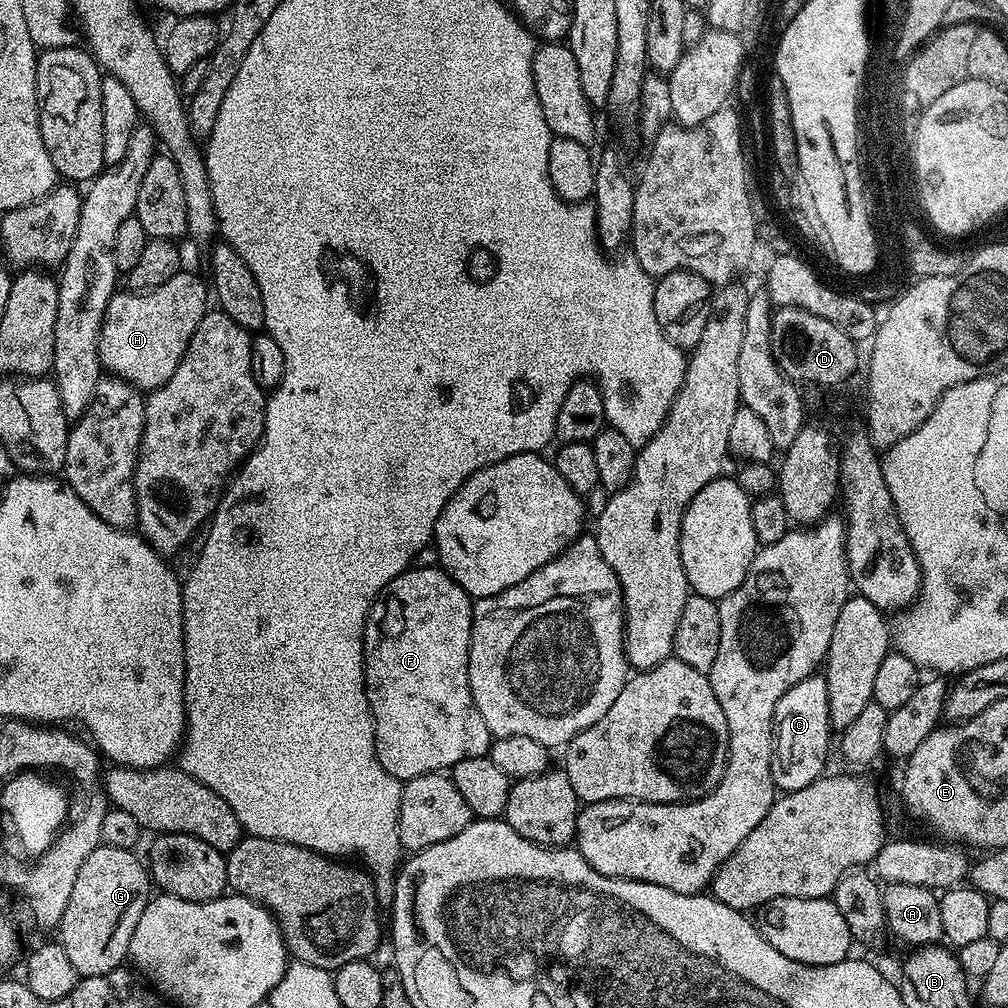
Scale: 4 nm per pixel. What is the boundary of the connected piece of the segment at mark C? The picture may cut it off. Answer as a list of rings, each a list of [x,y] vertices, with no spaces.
[[[813,674],[802,682],[790,686],[782,698],[778,698],[778,706],[772,719],[772,757],[770,758],[770,774],[774,778],[777,789],[781,793],[802,790],[802,786],[810,786],[810,782],[825,775],[824,763],[828,760],[828,747],[834,744],[834,729],[830,718],[830,698],[826,690],[823,675]]]

